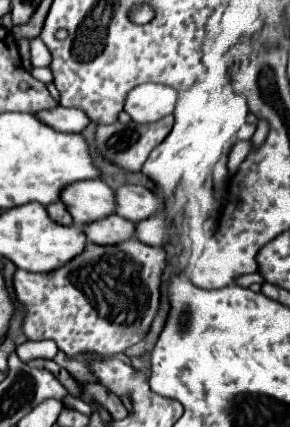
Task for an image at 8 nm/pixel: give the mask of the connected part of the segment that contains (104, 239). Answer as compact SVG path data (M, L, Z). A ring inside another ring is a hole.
M109 214L101 220L95 220L93 224L83 224L81 230L85 232L87 240L93 244L119 244L133 236L135 226L133 222L117 214Z

